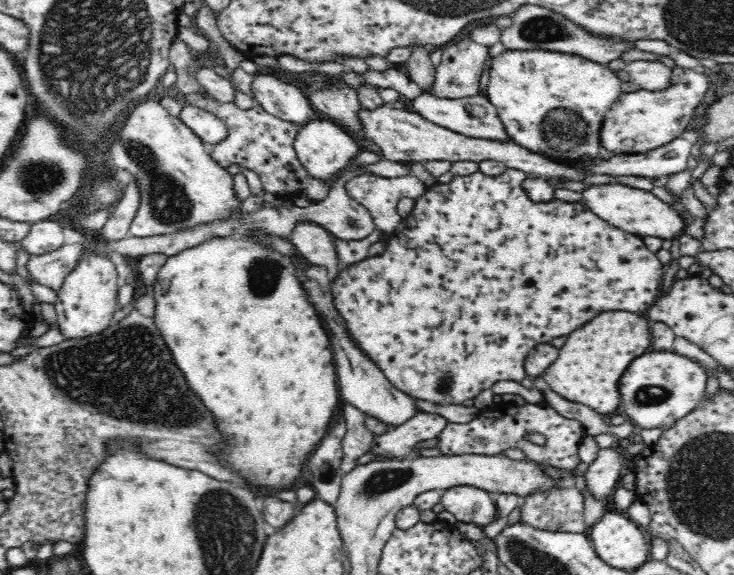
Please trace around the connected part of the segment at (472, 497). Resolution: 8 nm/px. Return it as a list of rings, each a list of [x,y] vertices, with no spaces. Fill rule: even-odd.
[[[454,486],[442,492],[441,504],[460,522],[485,527],[496,518],[496,504],[480,487]]]

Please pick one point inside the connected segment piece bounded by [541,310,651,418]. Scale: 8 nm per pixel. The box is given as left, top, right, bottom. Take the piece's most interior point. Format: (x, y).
(590, 364)

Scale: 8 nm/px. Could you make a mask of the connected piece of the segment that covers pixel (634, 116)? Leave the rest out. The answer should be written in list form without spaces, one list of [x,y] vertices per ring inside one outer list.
[[[678,65],[672,68],[671,84],[662,91],[648,91],[639,89],[632,93],[624,94],[620,100],[620,104],[616,104],[604,118],[604,126],[600,130],[600,142],[604,148],[603,151],[609,154],[642,154],[642,152],[648,152],[648,150],[654,150],[672,142],[675,138],[678,138],[682,132],[688,128],[694,109],[700,106],[700,102],[704,98],[704,94],[709,92],[709,79],[699,69],[684,69]]]

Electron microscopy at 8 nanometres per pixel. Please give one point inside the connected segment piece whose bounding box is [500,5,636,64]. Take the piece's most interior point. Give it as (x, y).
(533, 28)

